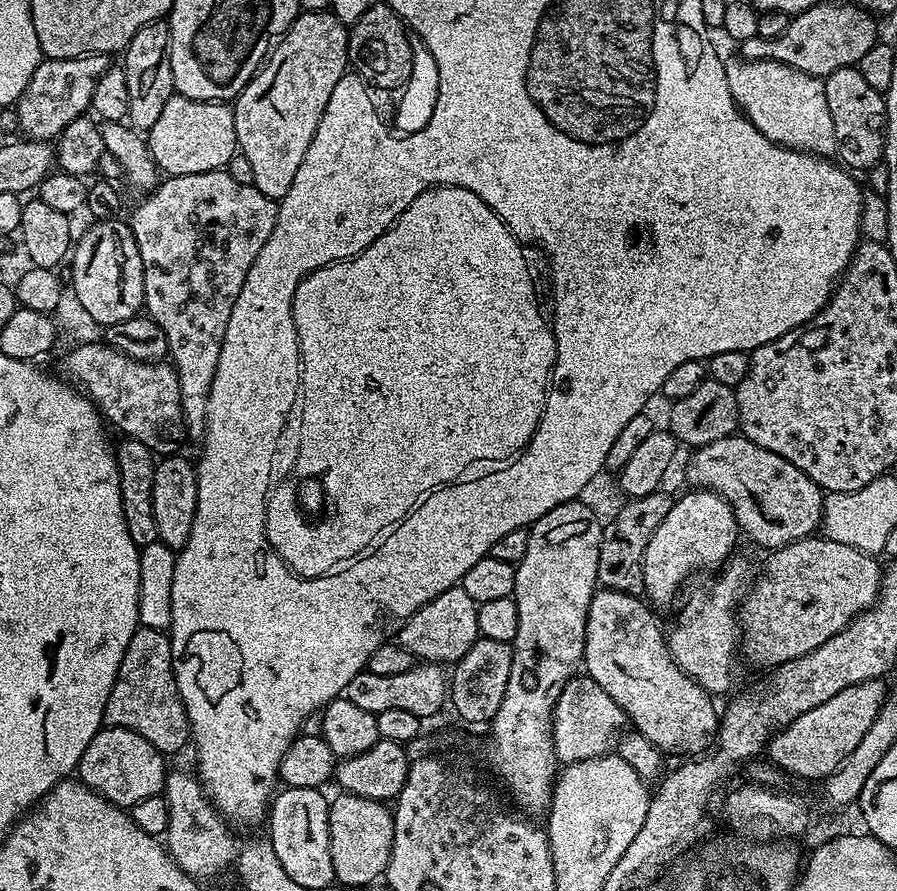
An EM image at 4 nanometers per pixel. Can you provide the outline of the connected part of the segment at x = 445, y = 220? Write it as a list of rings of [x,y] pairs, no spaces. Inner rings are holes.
[[[433,186],[427,188],[422,194],[418,194],[418,198],[414,198],[414,202],[410,202],[410,206],[406,206],[406,210],[396,219],[396,223],[385,230],[374,242],[370,242],[370,246],[366,246],[357,256],[350,260],[338,260],[314,270],[310,275],[304,277],[303,282],[298,286],[298,290],[294,290],[292,317],[294,318],[298,350],[300,351],[300,391],[298,393],[300,449],[296,452],[296,461],[292,464],[292,473],[281,484],[279,481],[271,489],[268,497],[268,516],[264,519],[264,525],[270,546],[278,553],[284,565],[295,572],[297,576],[306,580],[313,580],[319,576],[331,576],[333,572],[339,572],[349,562],[371,552],[378,546],[382,546],[382,542],[386,542],[389,531],[395,528],[401,520],[407,518],[409,512],[420,503],[423,497],[427,496],[429,492],[435,492],[437,488],[444,487],[445,484],[457,483],[467,473],[464,471],[471,464],[480,464],[483,460],[489,460],[490,463],[496,464],[495,466],[500,466],[524,451],[538,426],[540,415],[544,409],[544,399],[548,396],[552,363],[556,360],[556,337],[553,336],[551,327],[546,323],[546,316],[544,320],[543,314],[540,313],[540,304],[536,301],[536,288],[532,285],[531,274],[528,273],[528,260],[520,248],[523,248],[521,241],[517,240],[515,234],[504,225],[500,215],[494,210],[490,210],[486,206],[486,202],[482,202],[482,198],[478,198],[478,194],[474,194],[465,188]],[[444,400],[456,408],[464,408],[466,415],[476,416],[476,424],[444,424]]]

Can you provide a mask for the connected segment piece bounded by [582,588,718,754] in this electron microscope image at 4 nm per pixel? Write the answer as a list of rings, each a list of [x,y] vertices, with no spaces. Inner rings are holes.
[[[609,588],[597,590],[592,596],[586,618],[583,671],[594,678],[594,682],[598,682],[598,686],[602,686],[602,690],[606,690],[610,698],[614,698],[614,702],[618,702],[627,723],[635,731],[650,738],[650,742],[654,742],[654,746],[661,752],[703,753],[717,739],[718,708],[712,705],[713,697],[708,691],[697,680],[687,676],[674,662],[668,649],[665,629],[660,629],[651,610],[653,611],[640,596],[631,596]]]

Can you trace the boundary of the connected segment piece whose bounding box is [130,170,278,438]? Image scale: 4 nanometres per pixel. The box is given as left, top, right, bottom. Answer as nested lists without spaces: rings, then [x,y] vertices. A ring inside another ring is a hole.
[[[226,170],[168,176],[161,179],[158,190],[147,193],[143,199],[132,212],[130,227],[134,242],[138,242],[138,254],[142,254],[144,308],[162,326],[162,334],[166,334],[167,359],[178,374],[187,435],[200,438],[204,434],[208,391],[214,382],[214,370],[218,368],[218,354],[222,354],[222,338],[226,338],[230,310],[234,310],[238,290],[242,290],[242,282],[246,282],[258,250],[266,246],[266,238],[274,230],[278,204],[268,200],[252,184],[234,182]]]

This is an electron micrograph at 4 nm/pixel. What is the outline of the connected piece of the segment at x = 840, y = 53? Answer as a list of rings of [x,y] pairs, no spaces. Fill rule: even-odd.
[[[817,2],[804,12],[797,12],[789,19],[786,30],[778,38],[755,36],[739,41],[739,55],[745,60],[773,60],[811,76],[826,77],[839,68],[859,65],[862,54],[878,43],[873,13],[859,8],[855,2],[824,4]]]

